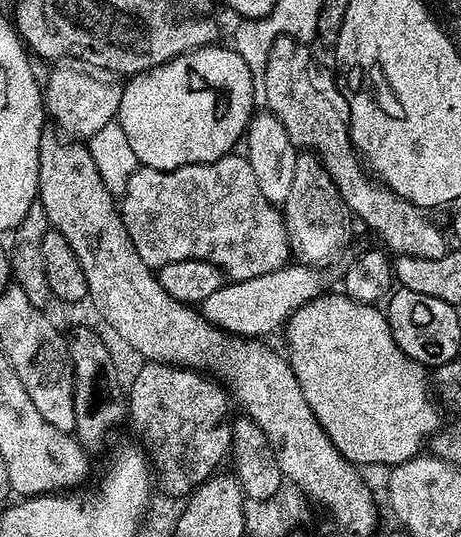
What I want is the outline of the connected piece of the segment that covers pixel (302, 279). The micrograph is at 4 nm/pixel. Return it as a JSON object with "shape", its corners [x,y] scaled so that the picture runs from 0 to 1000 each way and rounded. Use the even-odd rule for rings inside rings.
{"shape":[[[746,484],[714,488],[707,499],[627,492],[577,514],[551,514],[551,521],[523,525],[488,523],[473,544],[447,551],[430,575],[447,596],[456,596],[477,615],[495,622],[516,622],[527,629],[570,631],[573,622],[590,622],[623,601],[625,590],[655,566],[681,559],[692,547],[714,546],[720,533],[740,523],[753,507],[757,490]]]}

